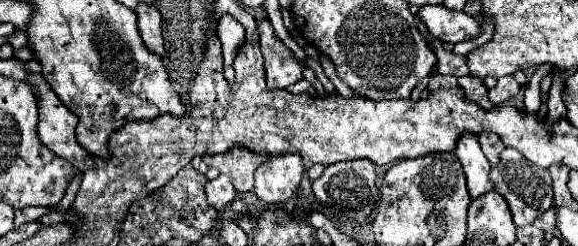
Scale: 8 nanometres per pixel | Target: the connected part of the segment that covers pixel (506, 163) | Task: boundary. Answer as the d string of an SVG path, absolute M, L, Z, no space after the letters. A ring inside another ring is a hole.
M505 148L501 152L499 162L495 166L491 166L489 174L491 174L491 182L495 186L495 192L507 200L515 226L519 226L519 228L533 224L533 220L553 204L553 188L551 188L551 176L547 172L547 168L539 168L539 166L527 162L527 158L513 148ZM549 190L551 190L551 200L549 200Z

